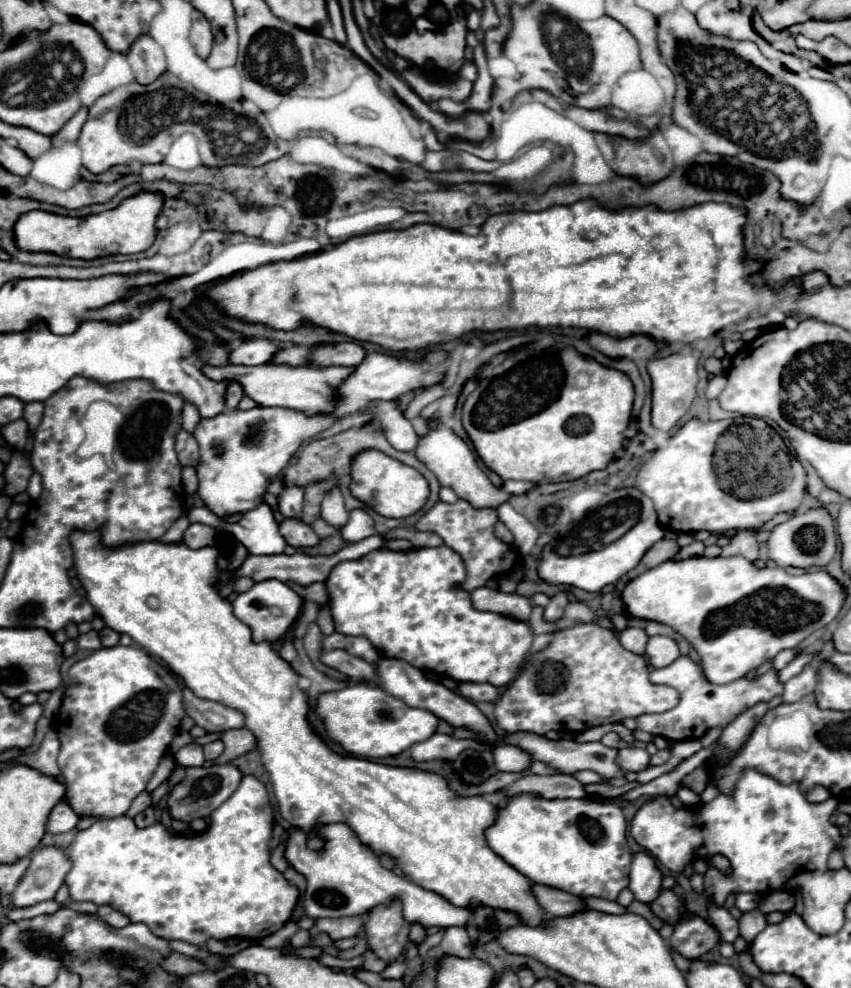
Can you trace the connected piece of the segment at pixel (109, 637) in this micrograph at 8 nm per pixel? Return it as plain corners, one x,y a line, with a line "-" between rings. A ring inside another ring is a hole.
103,627
103,629
99,631
99,635
101,635
103,647
115,647
115,645
119,643
119,637
121,637
117,631
113,631
113,629
109,629
109,627

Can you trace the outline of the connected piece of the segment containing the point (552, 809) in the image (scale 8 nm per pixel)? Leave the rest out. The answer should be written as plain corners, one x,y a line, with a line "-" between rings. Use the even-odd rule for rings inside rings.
519,793
505,799
505,807
497,807
497,819
485,831
487,845
503,857
511,867
533,883
549,885
577,897
601,897
615,901
619,891
629,885
631,851
627,847
627,821
619,799
595,801
583,799
543,799
531,793

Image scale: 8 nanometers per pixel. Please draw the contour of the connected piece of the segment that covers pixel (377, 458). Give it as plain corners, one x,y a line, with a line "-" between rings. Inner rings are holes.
363,451
355,457
351,467
351,493
373,507
383,517
409,517
417,513
427,497
429,497
429,483
427,479
413,467
381,453
381,451

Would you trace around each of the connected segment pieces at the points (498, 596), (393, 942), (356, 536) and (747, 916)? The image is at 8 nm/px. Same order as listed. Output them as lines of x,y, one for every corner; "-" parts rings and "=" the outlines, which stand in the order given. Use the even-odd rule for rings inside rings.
479,587
471,593
473,605
479,611
495,611
525,621
531,613
531,599
519,593
503,593
491,587
=
399,901
375,907
369,913
365,921
365,939
375,955
385,963
393,963
403,955
409,941
409,923
401,915
=
353,509
349,513
349,523
341,529
341,533
347,543
355,543
355,541
361,541
361,539
373,535
375,527
373,527
371,515
365,509
=
753,909
749,913
743,913
739,917
739,933
747,943
751,943
767,925
765,915
759,909

